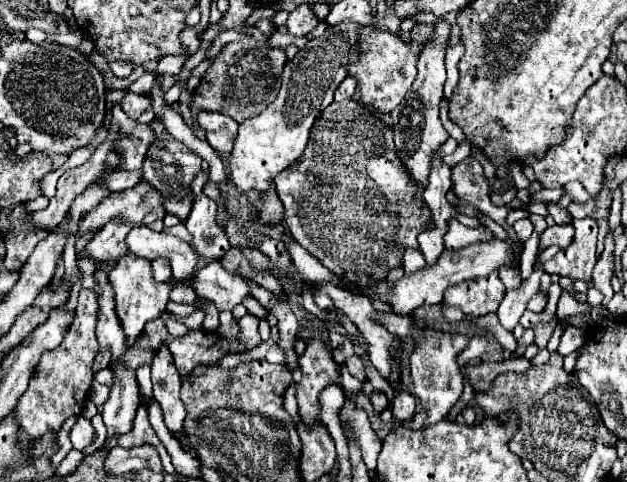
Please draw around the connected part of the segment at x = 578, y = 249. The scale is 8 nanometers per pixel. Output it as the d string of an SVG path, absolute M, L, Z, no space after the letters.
M573 220L575 240L569 248L559 250L543 270L547 274L567 276L571 280L591 280L591 270L597 262L595 244L597 244L597 222L595 220Z

